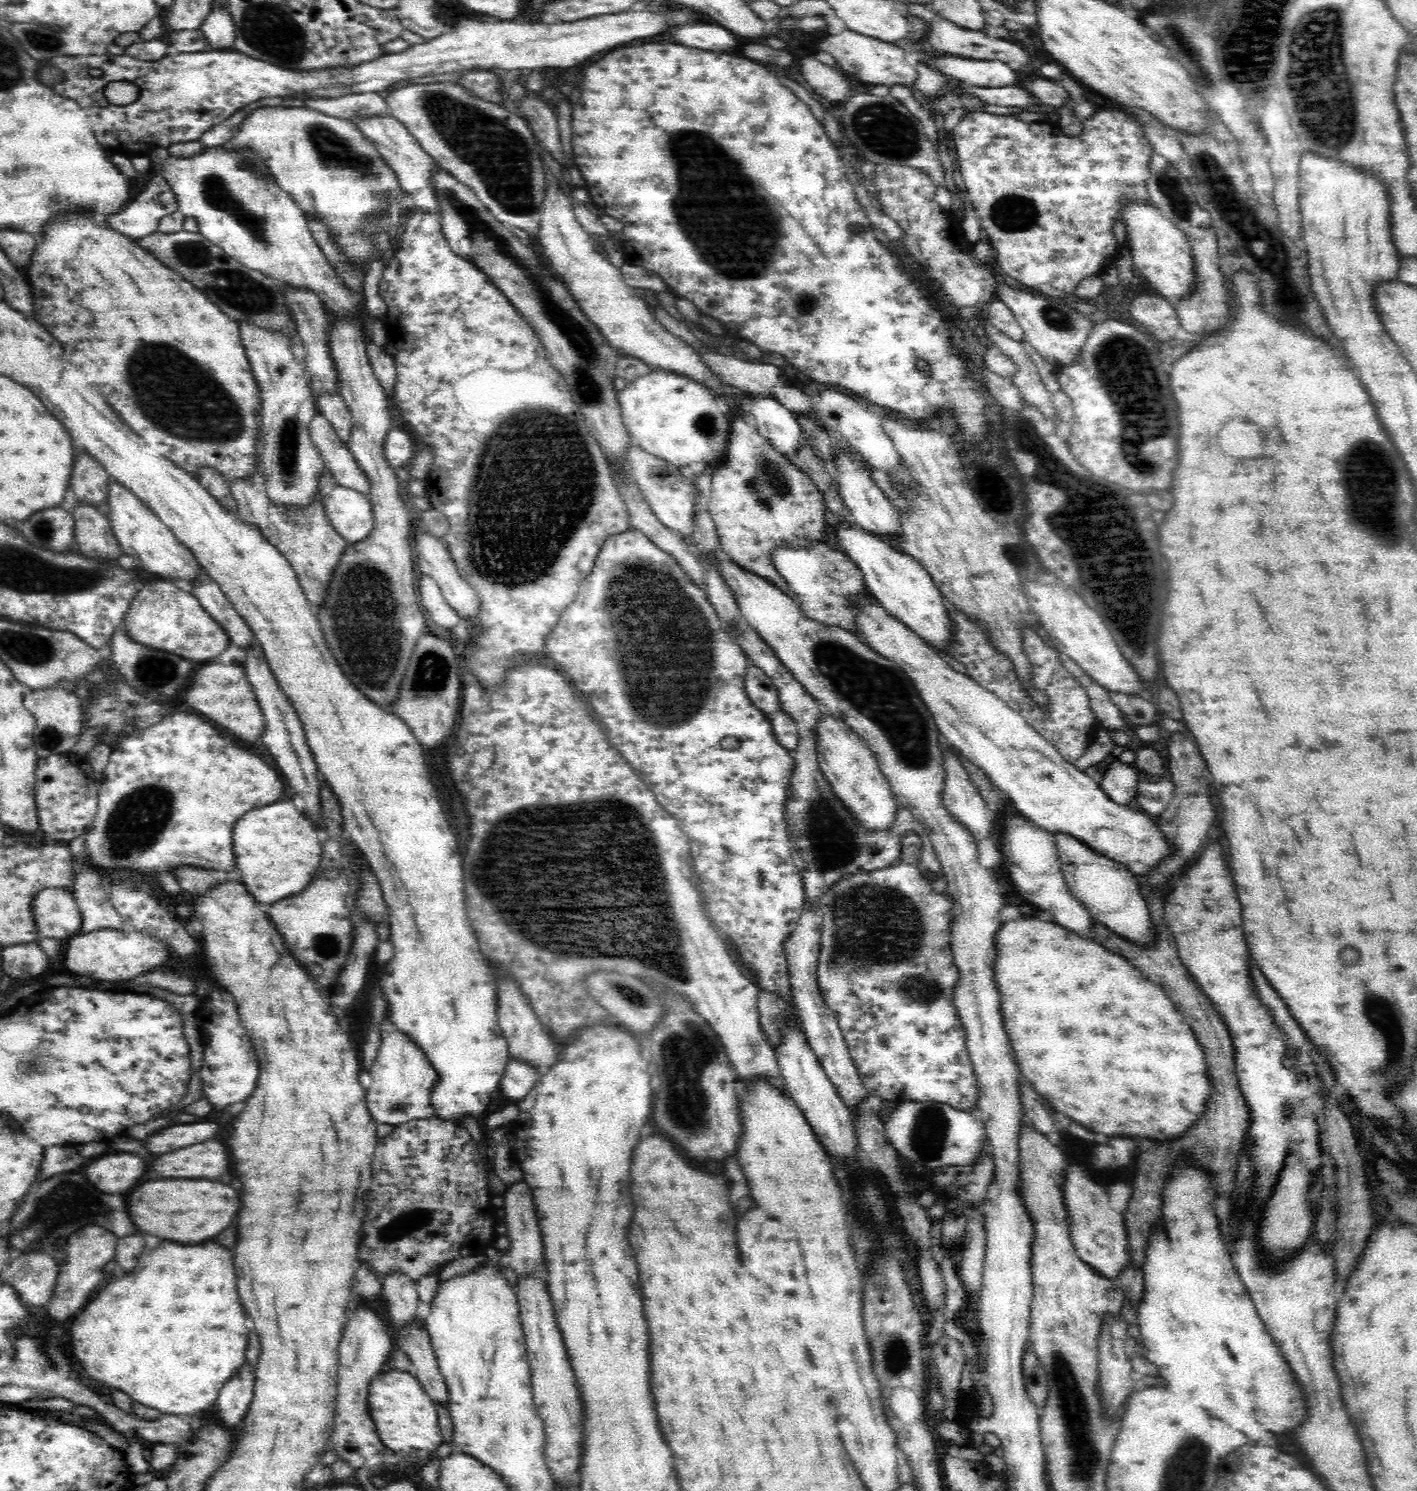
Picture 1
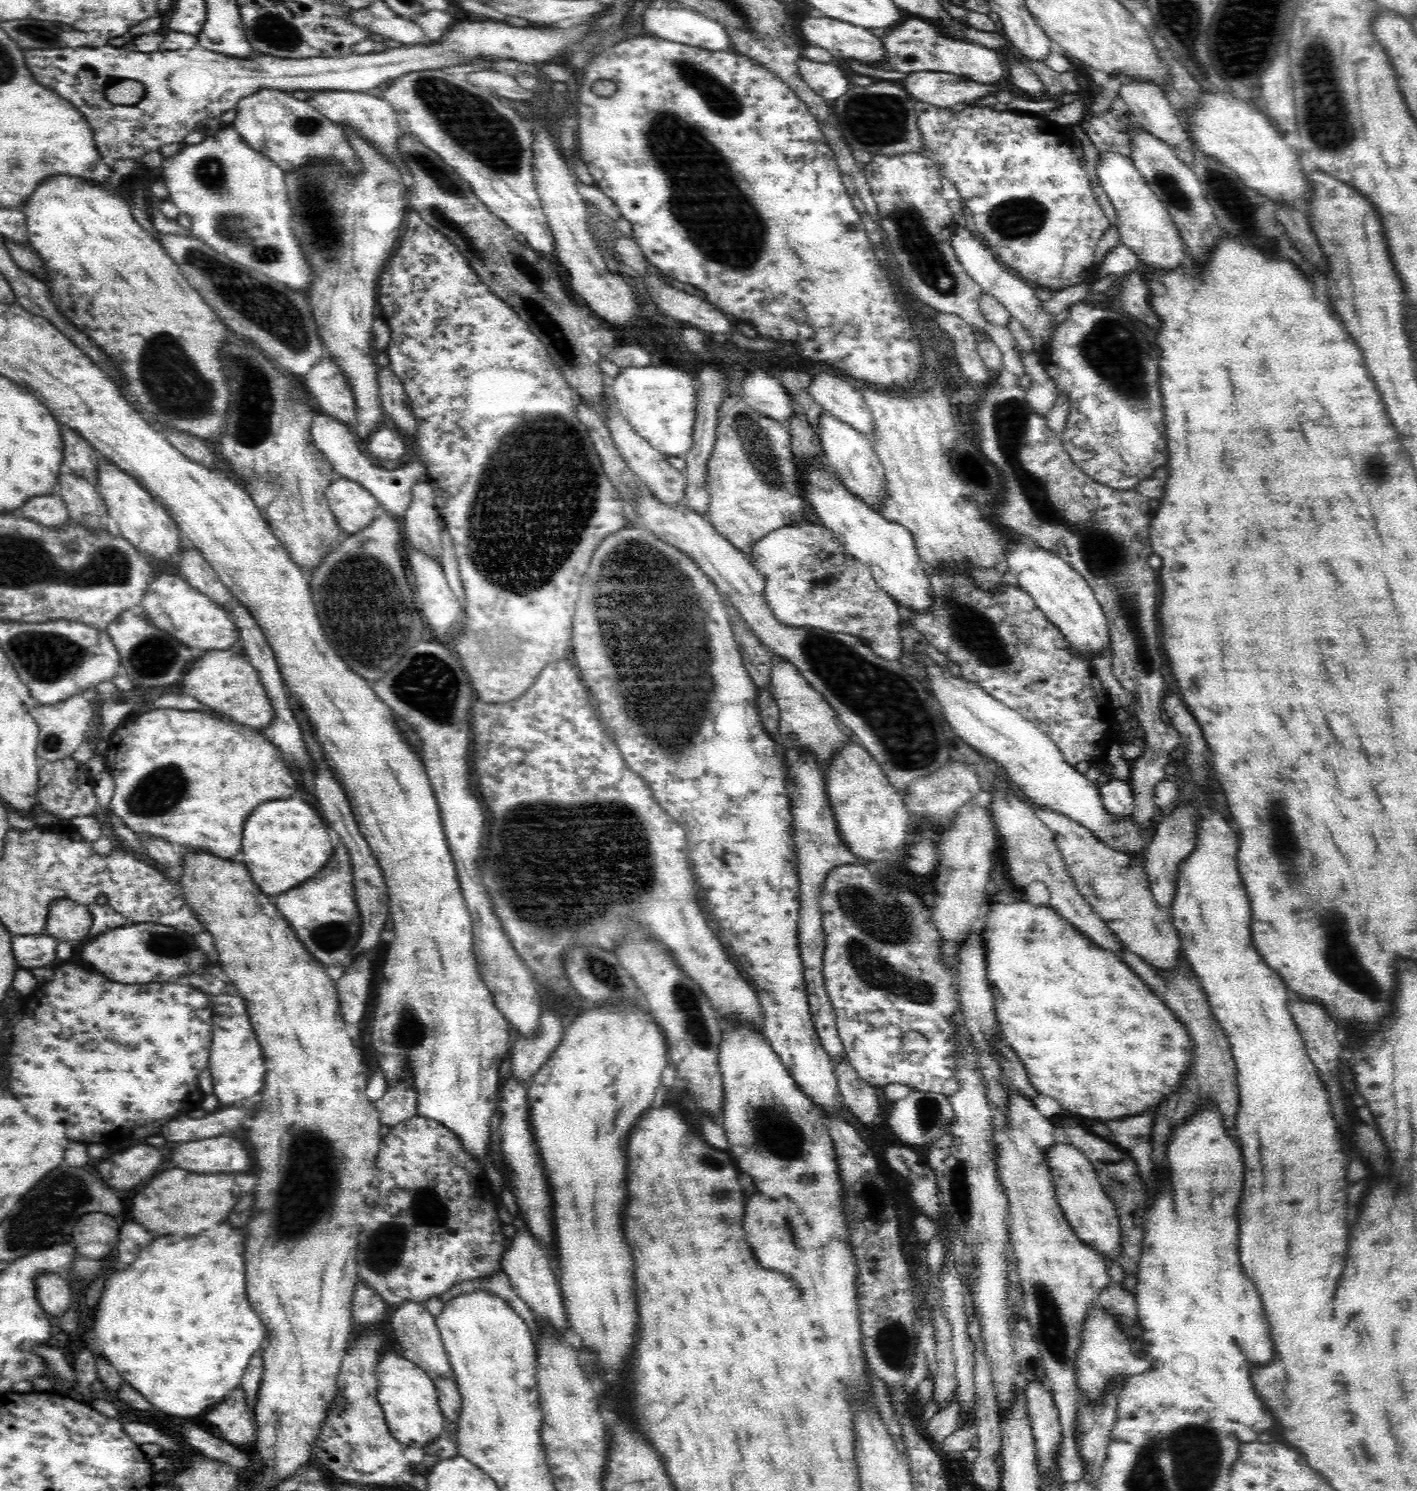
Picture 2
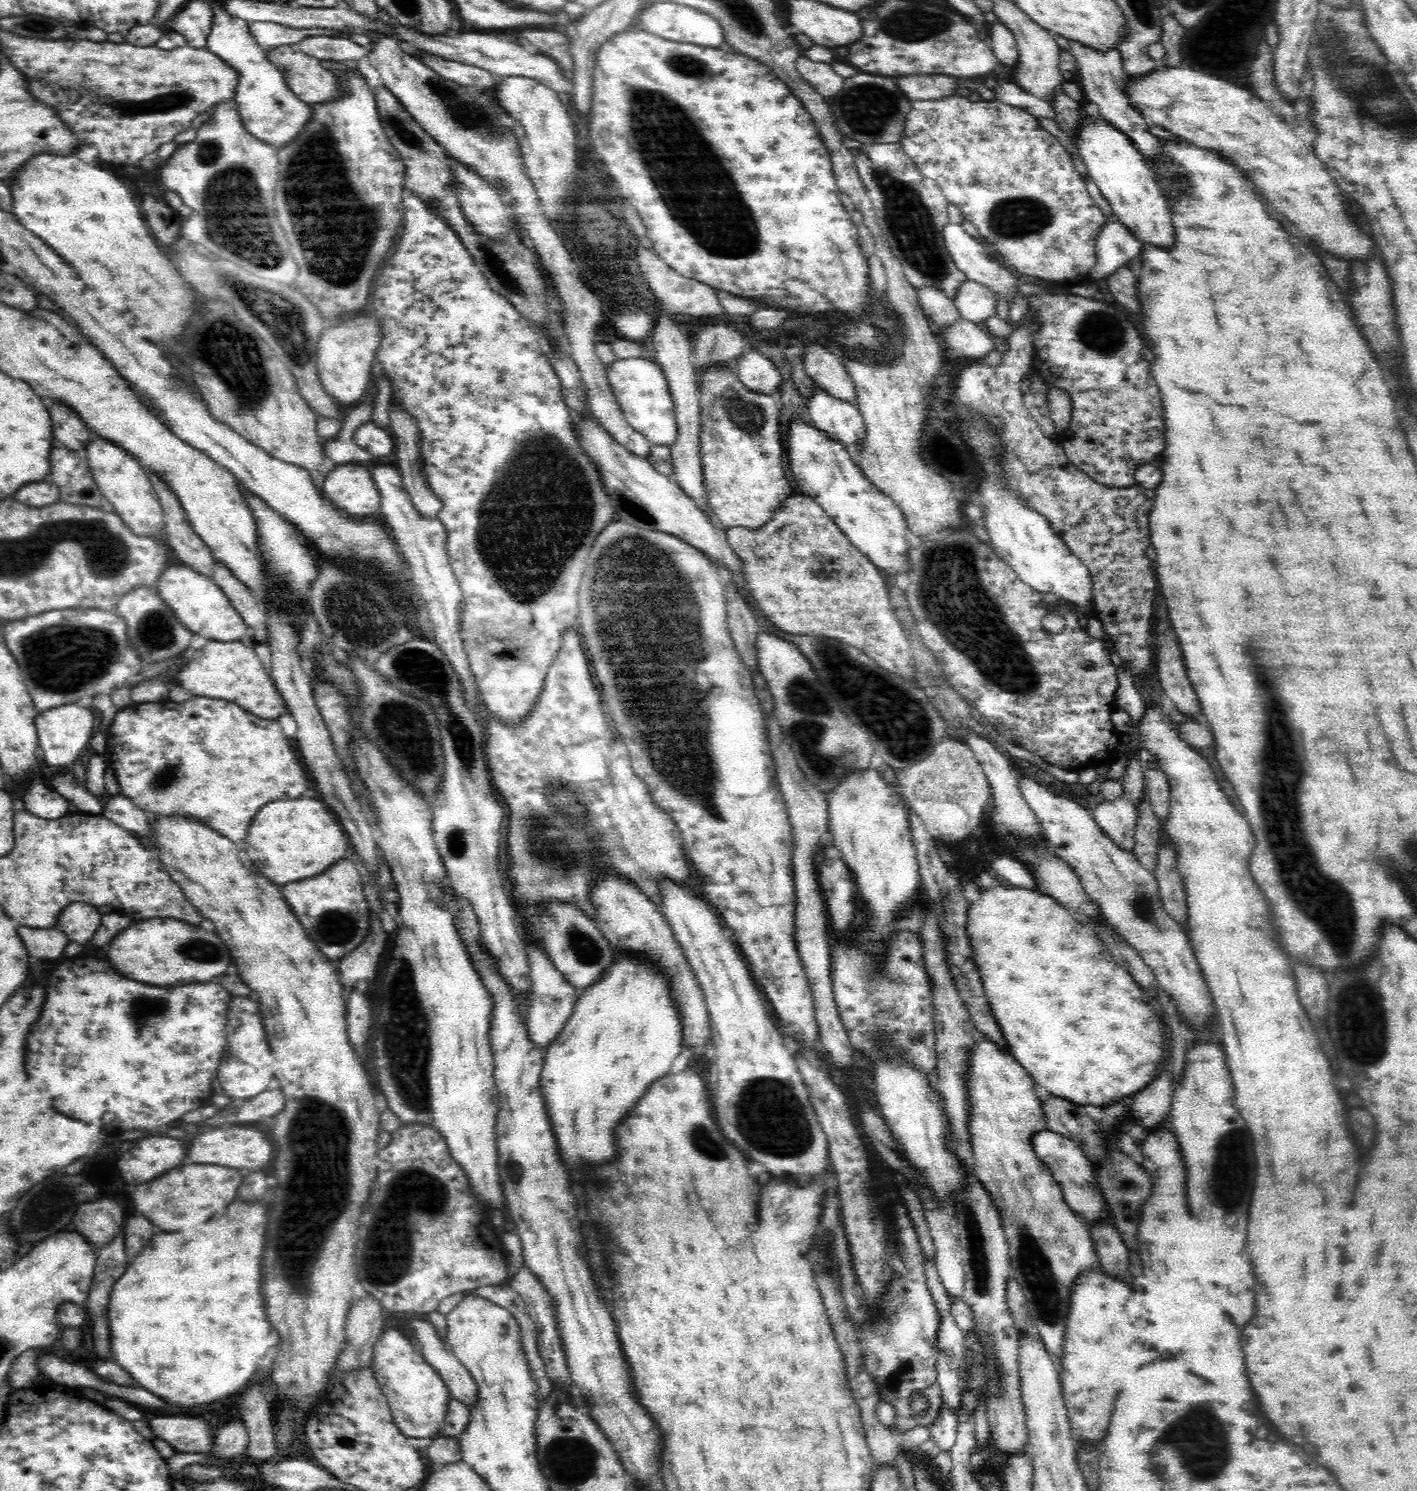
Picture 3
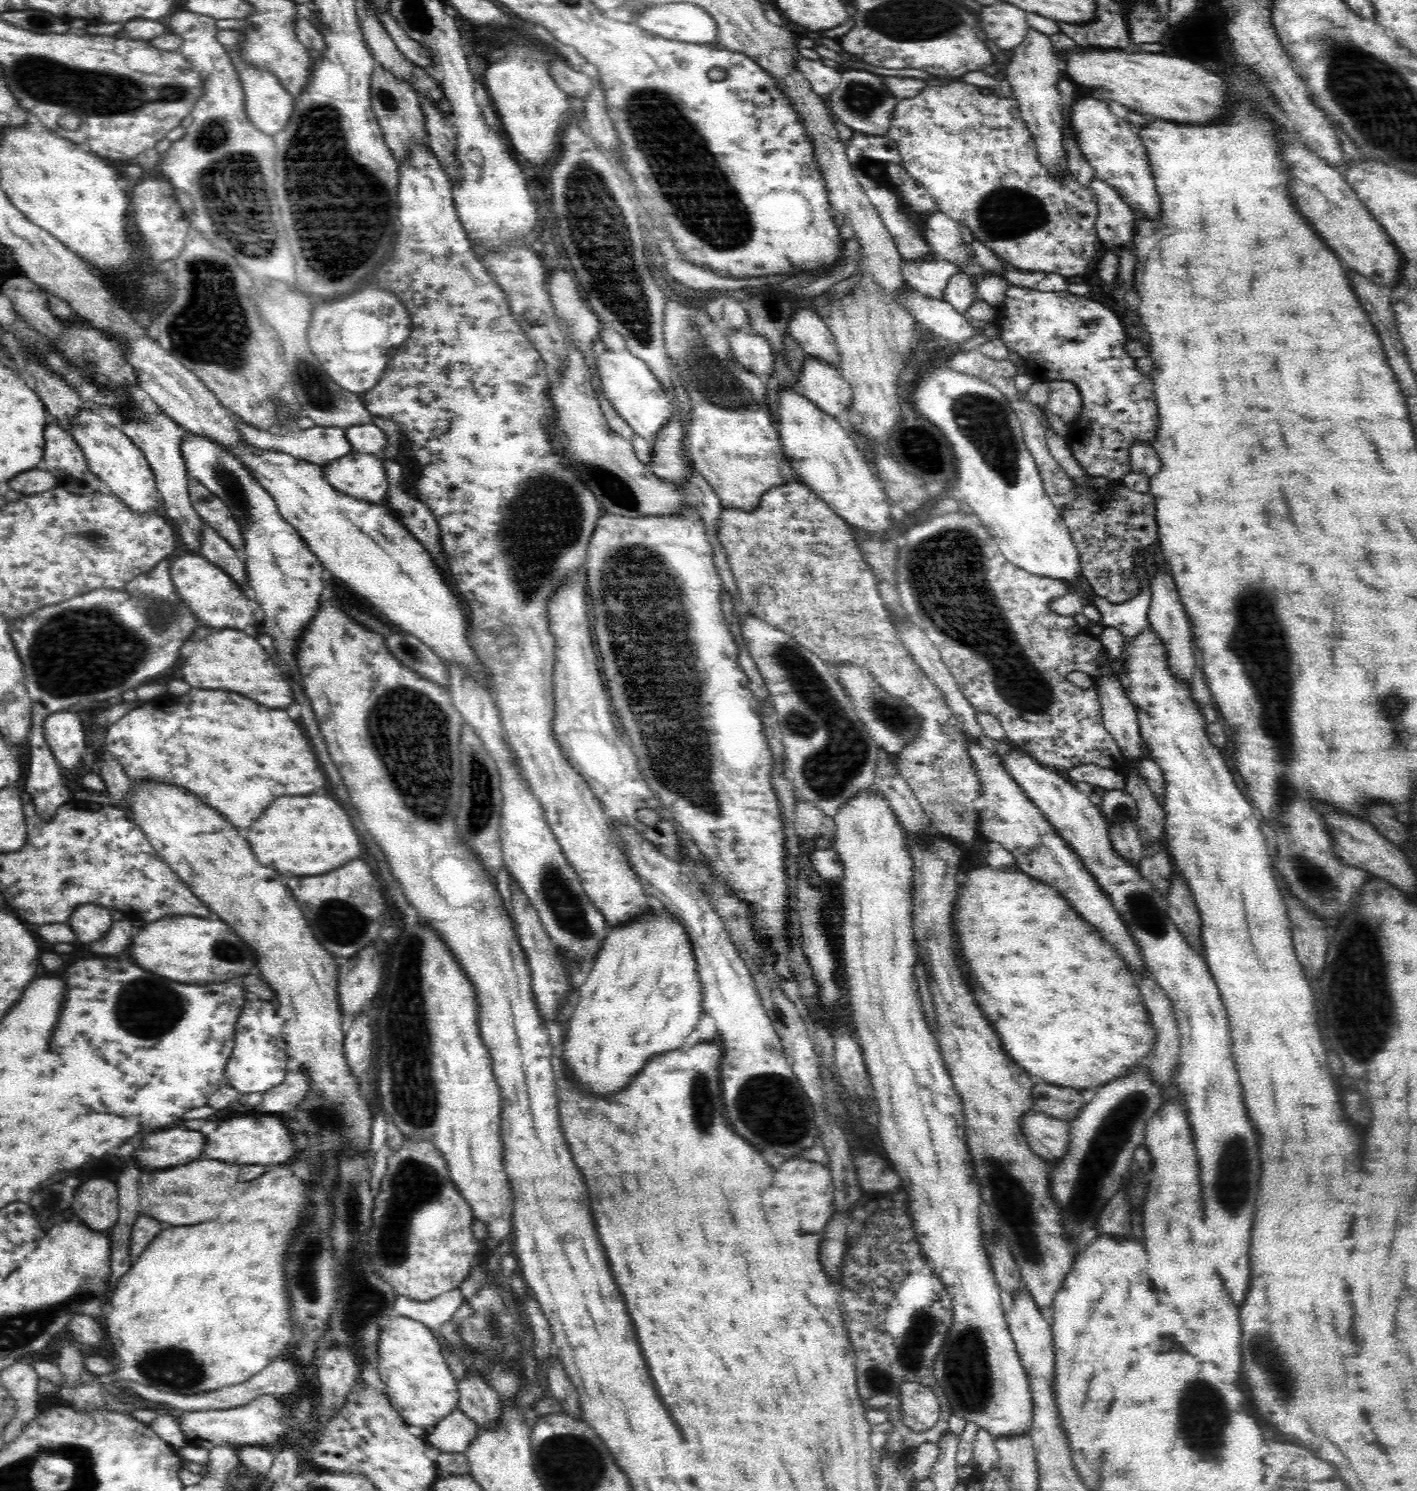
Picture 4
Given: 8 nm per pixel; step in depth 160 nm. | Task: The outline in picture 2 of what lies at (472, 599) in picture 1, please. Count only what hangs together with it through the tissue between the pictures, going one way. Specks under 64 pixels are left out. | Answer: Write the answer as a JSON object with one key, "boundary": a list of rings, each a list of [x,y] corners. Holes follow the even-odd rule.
{"boundary":[[[427,480],[416,481],[411,493],[411,503],[402,519],[405,540],[442,566],[442,536],[438,527],[440,516],[434,502],[432,485]]]}

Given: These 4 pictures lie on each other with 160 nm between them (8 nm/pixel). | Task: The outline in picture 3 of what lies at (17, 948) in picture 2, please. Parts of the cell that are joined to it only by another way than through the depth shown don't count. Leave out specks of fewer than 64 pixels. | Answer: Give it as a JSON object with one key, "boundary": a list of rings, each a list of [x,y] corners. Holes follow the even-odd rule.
{"boundary":[[[22,925],[17,926],[20,938],[26,944],[30,958],[58,958],[63,954],[64,948],[68,946],[70,940],[56,928],[46,928],[46,930],[34,930]]]}

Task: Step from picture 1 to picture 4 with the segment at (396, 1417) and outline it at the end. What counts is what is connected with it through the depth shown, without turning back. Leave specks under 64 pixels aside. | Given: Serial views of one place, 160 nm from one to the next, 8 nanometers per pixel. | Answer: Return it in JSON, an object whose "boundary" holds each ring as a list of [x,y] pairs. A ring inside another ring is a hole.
{"boundary":[[[394,1314],[384,1330],[381,1330],[378,1340],[378,1354],[377,1371],[385,1384],[386,1396],[408,1426],[420,1426],[429,1431],[444,1417],[458,1409],[460,1398],[458,1381],[452,1377],[452,1372],[446,1364],[446,1356],[444,1357],[442,1354],[440,1340],[434,1336],[430,1327],[421,1324],[418,1320]]]}

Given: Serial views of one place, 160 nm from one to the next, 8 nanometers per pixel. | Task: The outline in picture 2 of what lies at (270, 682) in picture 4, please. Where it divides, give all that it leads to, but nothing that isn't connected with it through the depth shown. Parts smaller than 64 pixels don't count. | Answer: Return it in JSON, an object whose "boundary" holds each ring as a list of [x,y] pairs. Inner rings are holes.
{"boundary":[[[238,647],[204,652],[182,677],[182,690],[201,704],[230,716],[229,720],[242,722],[250,728],[266,728],[274,718],[274,707],[260,683],[258,671]]]}

